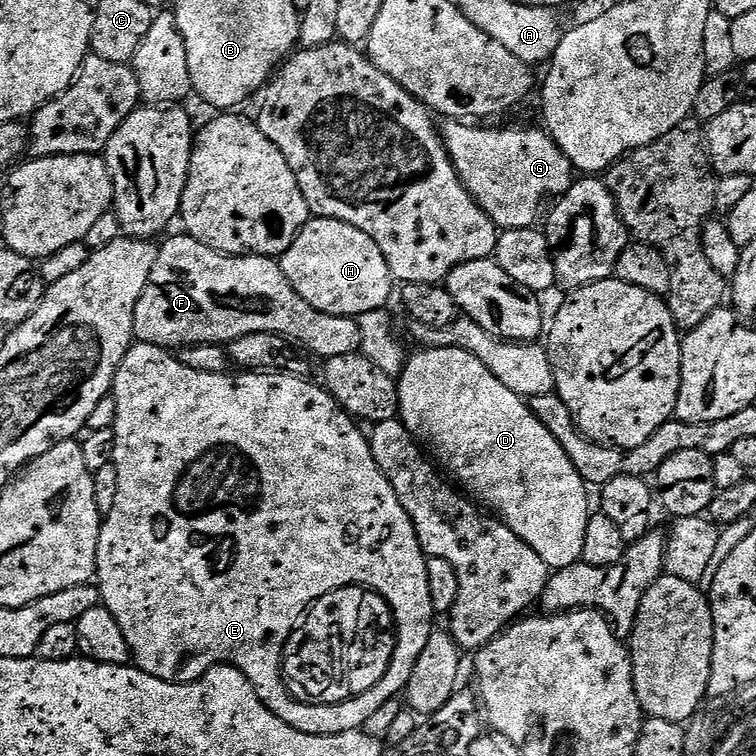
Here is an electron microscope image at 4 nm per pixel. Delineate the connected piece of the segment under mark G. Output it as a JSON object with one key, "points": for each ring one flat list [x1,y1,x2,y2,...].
{"points":[[448,122,442,128,442,139,444,141,444,149,448,151,449,158,452,159,454,170,458,174,460,181,466,186,466,190,474,198,476,205,485,212,492,221,495,222,497,229,503,230,506,228,534,228,537,227,536,219,540,216,540,207,544,204,544,199,547,196,551,198,559,198,563,196,566,190,570,190,570,186,574,183,574,169,570,158,566,158,566,154,562,154,562,150,553,142,552,137,547,131,536,128,484,128,488,126,477,126,472,122]]}

